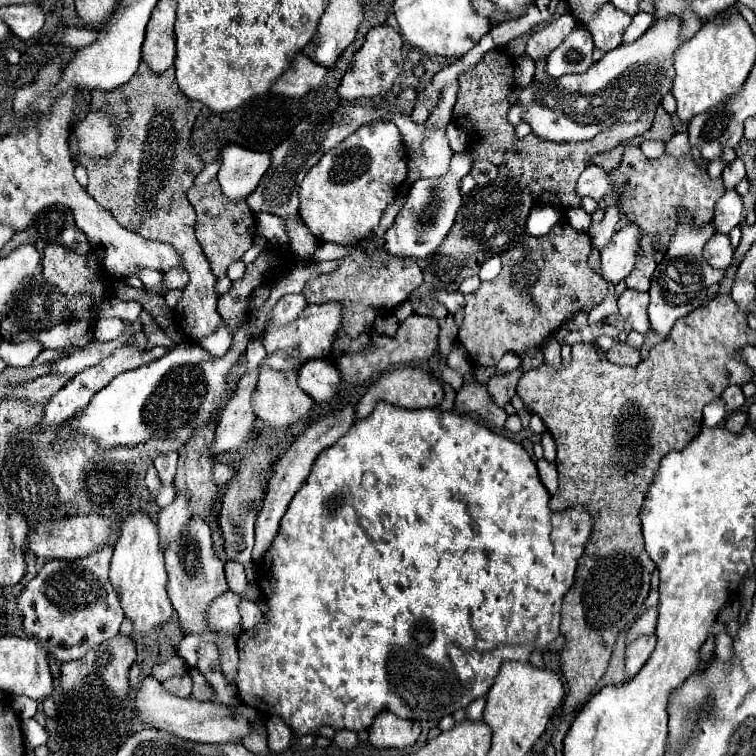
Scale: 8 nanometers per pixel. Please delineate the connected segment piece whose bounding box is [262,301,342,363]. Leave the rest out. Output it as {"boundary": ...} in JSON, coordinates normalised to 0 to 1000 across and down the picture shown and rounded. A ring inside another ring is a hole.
{"boundary":[[[439,398],[439,401],[426,401],[426,403],[407,403],[397,419],[392,425],[386,425],[384,430],[378,433],[368,433],[368,435],[360,435],[357,440],[352,440],[347,446],[349,451],[349,459],[354,467],[362,467],[368,462],[373,464],[386,464],[389,459],[394,459],[397,464],[397,478],[407,478],[407,475],[418,475],[418,472],[431,472],[434,464],[439,462],[439,448],[442,448],[442,440],[447,438],[452,427],[452,401],[447,398]]]}

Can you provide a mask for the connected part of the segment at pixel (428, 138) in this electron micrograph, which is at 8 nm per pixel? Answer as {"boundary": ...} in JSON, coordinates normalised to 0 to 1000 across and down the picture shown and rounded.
{"boundary":[[[566,171],[558,189],[558,202],[553,210],[545,210],[540,224],[556,224],[556,234],[582,237],[595,224],[598,197],[590,184],[587,171]]]}

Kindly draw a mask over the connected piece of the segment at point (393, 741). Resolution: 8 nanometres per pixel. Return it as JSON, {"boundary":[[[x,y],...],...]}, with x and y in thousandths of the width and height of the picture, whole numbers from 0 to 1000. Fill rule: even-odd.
{"boundary":[[[505,940],[487,962],[487,975],[495,988],[545,988],[556,975],[556,956]]]}

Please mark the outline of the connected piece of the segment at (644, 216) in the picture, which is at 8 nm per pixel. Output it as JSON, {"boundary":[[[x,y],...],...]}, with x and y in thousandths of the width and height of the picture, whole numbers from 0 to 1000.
{"boundary":[[[828,194],[828,202],[823,208],[823,216],[812,224],[815,247],[820,253],[820,271],[831,284],[831,292],[841,295],[849,306],[847,316],[847,335],[841,353],[836,361],[825,369],[831,382],[841,385],[857,385],[860,382],[860,366],[868,356],[868,351],[878,343],[884,319],[889,311],[889,303],[894,298],[894,276],[907,274],[915,287],[921,287],[923,295],[937,295],[944,287],[944,271],[950,261],[960,253],[955,237],[939,237],[934,229],[934,213],[921,218],[915,208],[886,208],[876,205],[868,213],[860,213],[852,208],[847,194]]]}

